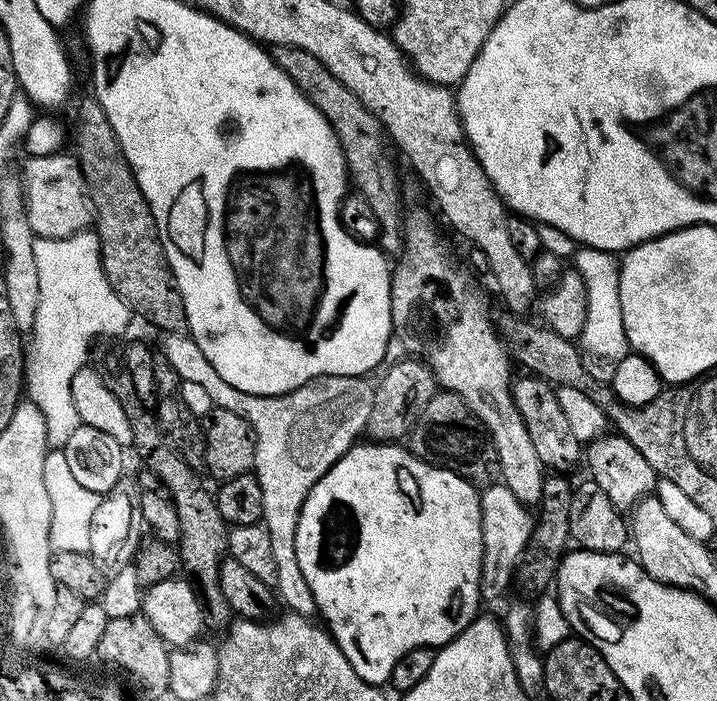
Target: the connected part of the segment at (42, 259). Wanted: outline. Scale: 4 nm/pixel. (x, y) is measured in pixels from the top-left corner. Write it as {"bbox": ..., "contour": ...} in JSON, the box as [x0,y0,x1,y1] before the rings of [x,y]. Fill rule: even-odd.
{"bbox":[26,230,130,446],"contour":[[[81,230],[67,236],[64,240],[45,240],[37,239],[34,246],[34,258],[38,262],[38,314],[32,323],[30,339],[32,339],[32,348],[30,344],[30,355],[26,360],[26,396],[32,403],[38,406],[38,410],[42,410],[42,414],[46,418],[46,434],[48,435],[48,443],[52,446],[63,446],[70,438],[70,434],[74,434],[74,430],[80,427],[80,419],[78,418],[78,410],[74,410],[74,398],[72,397],[72,379],[74,374],[78,374],[78,370],[85,367],[90,360],[90,349],[101,338],[116,338],[119,332],[124,332],[128,328],[128,316],[130,317],[130,309],[126,302],[122,302],[122,298],[110,286],[110,282],[104,273],[104,267],[100,261],[100,239],[96,237],[95,231]]]}

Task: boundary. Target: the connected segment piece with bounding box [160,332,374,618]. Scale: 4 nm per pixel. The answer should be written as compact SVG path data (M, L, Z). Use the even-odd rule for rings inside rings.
M169 332L160 348L162 359L180 375L206 389L217 408L234 410L251 426L256 439L254 473L262 488L262 522L270 530L274 563L278 565L275 595L288 612L309 618L317 615L314 594L306 586L306 577L298 567L298 550L294 550L294 534L298 534L298 518L310 490L343 458L367 429L370 410L374 406L374 388L362 376L319 376L281 396L255 396L230 386L198 350L192 337L184 332Z

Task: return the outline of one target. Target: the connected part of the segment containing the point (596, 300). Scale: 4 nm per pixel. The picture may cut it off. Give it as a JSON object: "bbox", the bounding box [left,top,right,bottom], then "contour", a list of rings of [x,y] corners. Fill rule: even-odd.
{"bbox":[574,247,630,361],"contour":[[[581,247],[574,256],[574,271],[586,284],[586,322],[580,331],[579,339],[584,340],[583,347],[594,354],[602,354],[604,358],[618,361],[629,355],[630,349],[626,338],[626,326],[622,322],[622,302],[620,301],[620,260],[611,252],[603,252],[597,248]]]}

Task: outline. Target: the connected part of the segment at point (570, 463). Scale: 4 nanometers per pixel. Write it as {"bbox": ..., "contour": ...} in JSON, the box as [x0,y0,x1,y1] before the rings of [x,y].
{"bbox":[512,374,582,474],"contour":[[[524,374],[524,377],[513,379],[512,397],[518,406],[518,414],[522,414],[522,422],[526,426],[526,434],[534,441],[534,450],[543,462],[545,469],[556,474],[564,474],[582,460],[582,441],[574,438],[574,430],[570,430],[570,422],[566,422],[566,414],[562,414],[562,406],[558,406],[558,398],[553,385],[540,377]]]}

